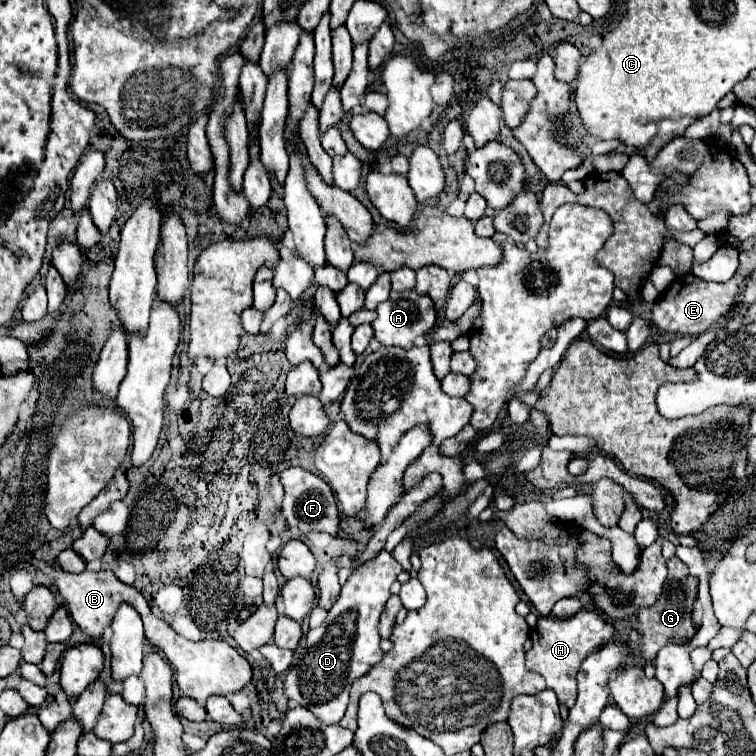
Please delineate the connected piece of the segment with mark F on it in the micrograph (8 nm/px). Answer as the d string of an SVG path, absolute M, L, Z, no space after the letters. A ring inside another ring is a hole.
M288 467L282 473L282 485L284 485L282 513L284 513L290 529L298 529L300 533L310 533L310 531L326 531L330 535L338 533L340 511L338 511L330 485L322 477L310 473L302 467Z

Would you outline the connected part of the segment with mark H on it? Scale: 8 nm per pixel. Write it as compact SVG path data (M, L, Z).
M582 609L574 617L562 621L554 615L538 617L538 623L530 633L534 645L530 651L526 651L526 667L540 673L546 679L546 687L556 693L560 705L566 705L570 709L576 701L576 673L582 661L588 657L588 653L600 649L600 645L604 645L612 637L614 629L602 619L600 611Z

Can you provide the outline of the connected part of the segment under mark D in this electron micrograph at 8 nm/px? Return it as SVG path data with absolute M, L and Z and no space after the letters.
M384 549L374 559L364 561L362 565L358 565L352 571L346 585L342 587L342 593L340 593L336 605L332 607L332 611L328 611L324 625L308 631L306 641L304 641L306 651L302 651L302 655L298 657L298 663L294 663L288 669L288 673L286 673L286 697L288 699L292 699L298 705L304 705L306 709L312 709L312 713L316 713L316 717L320 717L320 721L324 721L328 725L330 723L334 725L344 717L352 681L362 677L364 673L368 673L384 655L384 651L380 649L378 619L380 619L380 613L382 613L388 597L392 595L390 585L396 581L396 575L400 571L402 571L402 565L394 557L388 557L388 553Z

